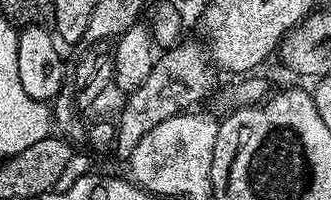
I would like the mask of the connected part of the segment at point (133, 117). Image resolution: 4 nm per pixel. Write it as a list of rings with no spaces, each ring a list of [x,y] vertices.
[[[186,40],[163,51],[160,55],[153,61],[151,72],[143,84],[127,95],[128,100],[120,118],[117,117],[114,152],[124,160],[132,156],[142,136],[150,132],[151,128],[162,123],[163,120],[168,120],[170,116],[197,107],[194,105],[210,95],[216,86],[215,69],[209,59],[202,55],[201,45],[199,48],[196,43]]]

